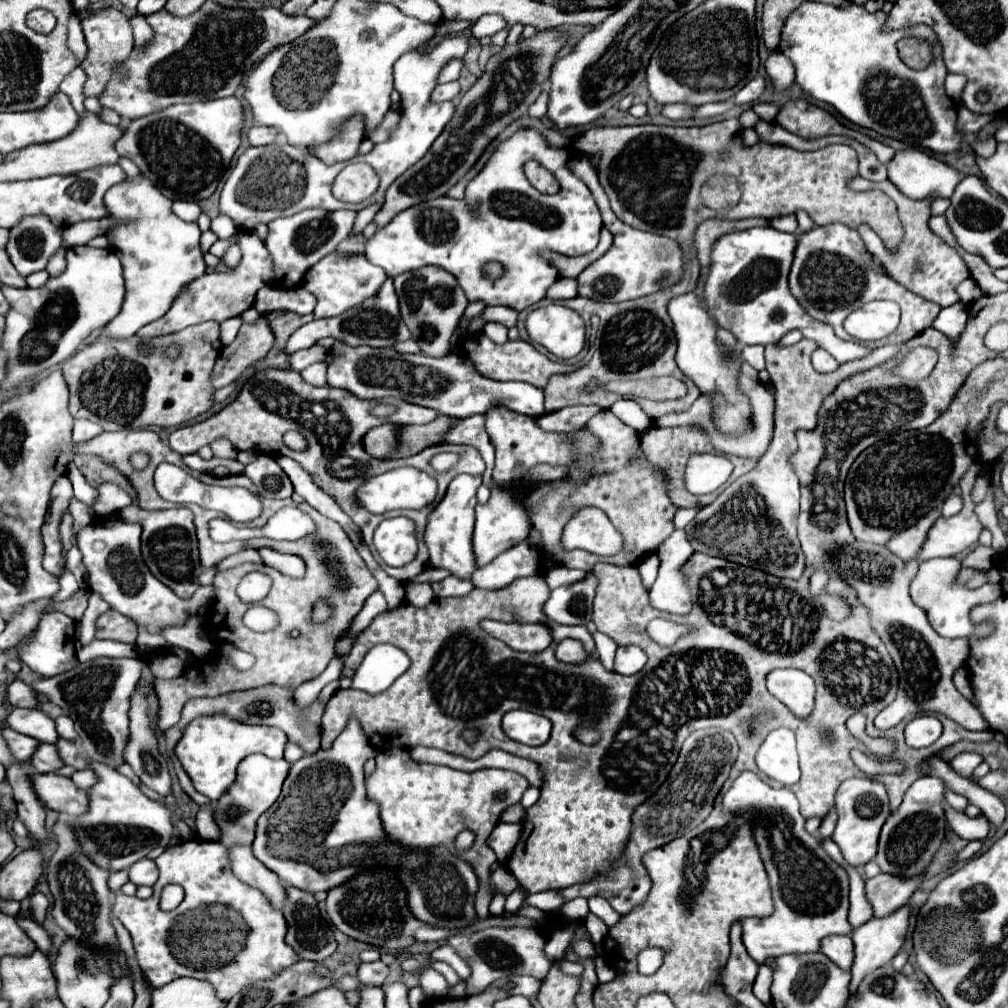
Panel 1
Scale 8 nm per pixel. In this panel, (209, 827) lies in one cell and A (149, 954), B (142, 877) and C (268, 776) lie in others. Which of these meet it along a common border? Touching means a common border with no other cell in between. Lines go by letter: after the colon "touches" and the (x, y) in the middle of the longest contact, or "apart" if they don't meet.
A: touches (206, 839)
B: apart
C: touches (215, 821)

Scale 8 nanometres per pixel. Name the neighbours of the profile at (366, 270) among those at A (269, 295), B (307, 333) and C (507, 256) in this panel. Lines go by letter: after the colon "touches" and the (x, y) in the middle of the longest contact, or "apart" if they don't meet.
A: touches (312, 294)
B: touches (354, 307)
C: touches (376, 265)

